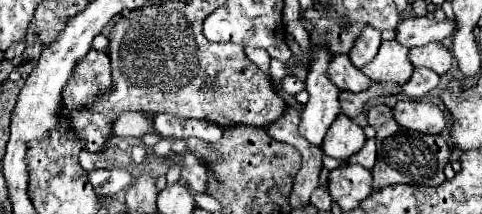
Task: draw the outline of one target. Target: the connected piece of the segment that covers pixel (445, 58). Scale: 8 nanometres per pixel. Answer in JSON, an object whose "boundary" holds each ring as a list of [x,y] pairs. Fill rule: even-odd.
{"boundary":[[[428,44],[428,46],[422,46],[422,48],[412,48],[410,54],[408,54],[410,62],[420,68],[420,66],[426,66],[430,70],[434,70],[436,74],[446,74],[452,66],[452,54],[450,50],[444,46],[444,44]]]}

